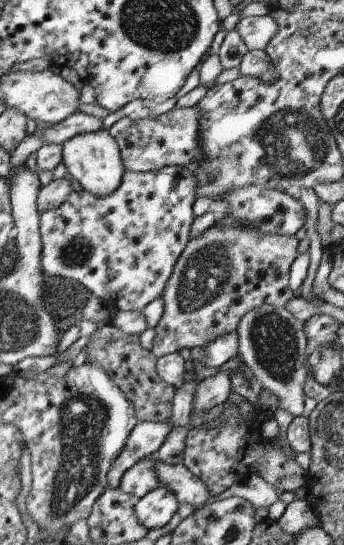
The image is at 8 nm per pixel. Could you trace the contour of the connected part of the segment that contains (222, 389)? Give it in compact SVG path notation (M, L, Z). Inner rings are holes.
M220 372L212 377L202 378L197 384L193 410L206 412L219 404L227 404L230 392L231 381L228 372Z

